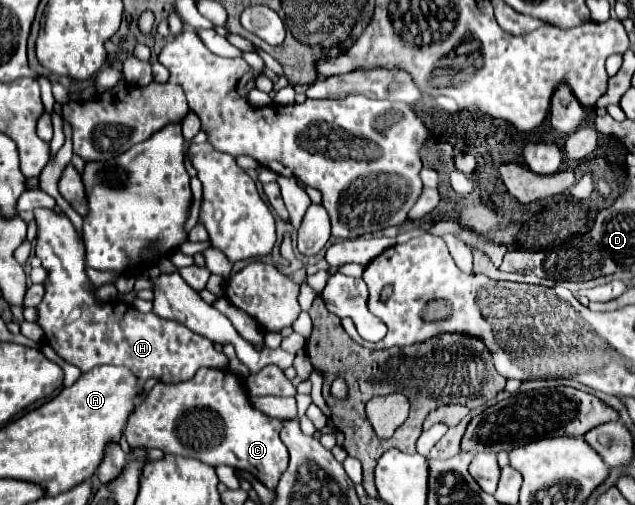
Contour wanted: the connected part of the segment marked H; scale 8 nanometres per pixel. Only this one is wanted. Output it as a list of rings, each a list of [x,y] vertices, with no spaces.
[[[36,209],[38,221],[38,239],[36,239],[36,257],[42,261],[48,277],[44,281],[44,297],[36,307],[36,323],[44,331],[44,341],[70,365],[78,367],[82,373],[98,365],[122,365],[128,367],[140,381],[160,379],[162,383],[180,383],[192,379],[200,367],[228,367],[230,359],[222,351],[214,349],[214,343],[192,333],[188,327],[174,321],[160,321],[154,313],[140,313],[132,305],[120,301],[102,303],[96,299],[96,287],[86,275],[86,253],[82,235],[74,229],[66,215],[56,215],[52,209]]]

